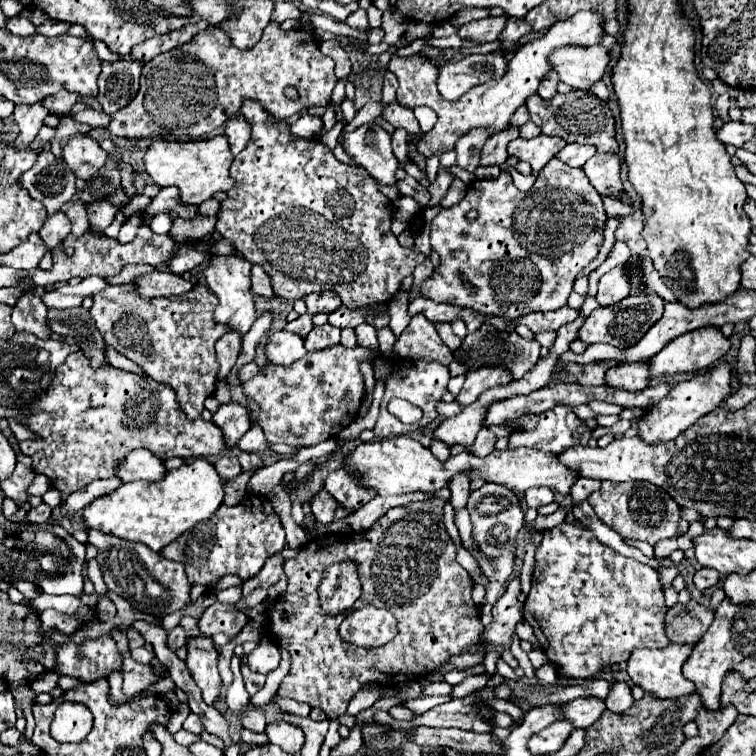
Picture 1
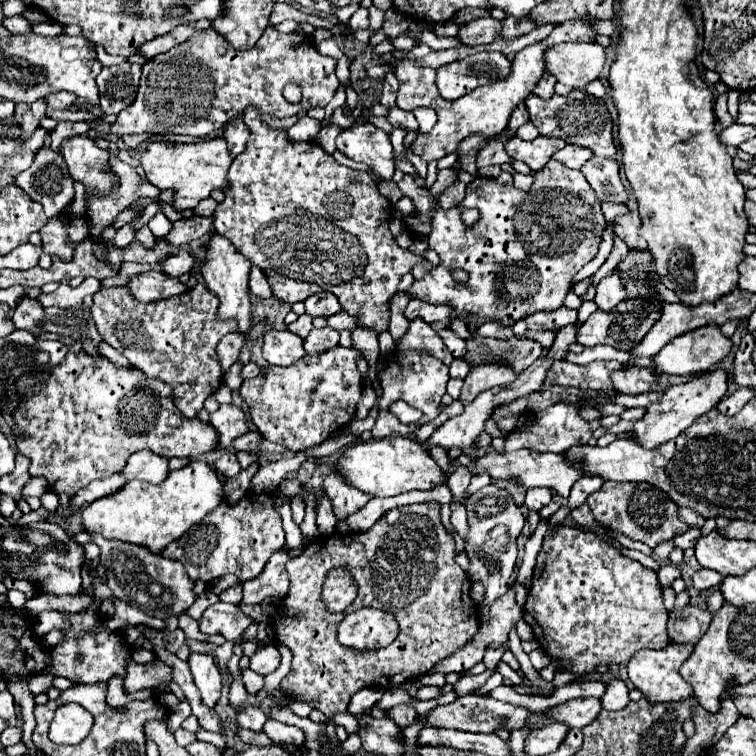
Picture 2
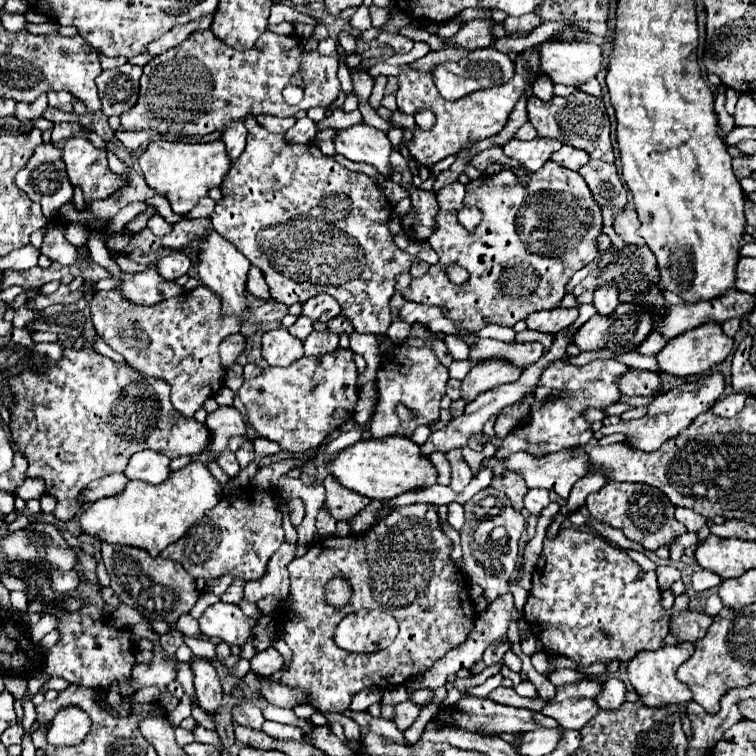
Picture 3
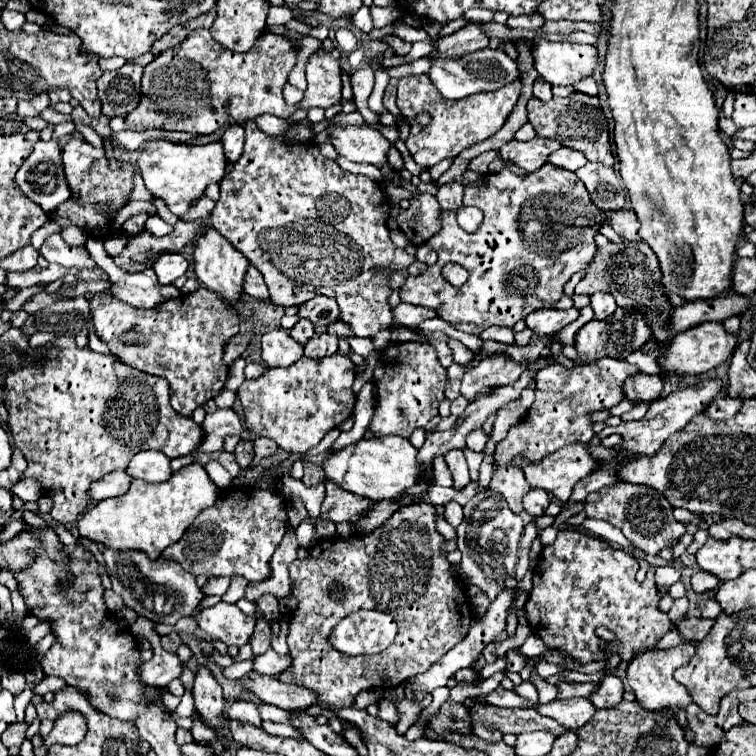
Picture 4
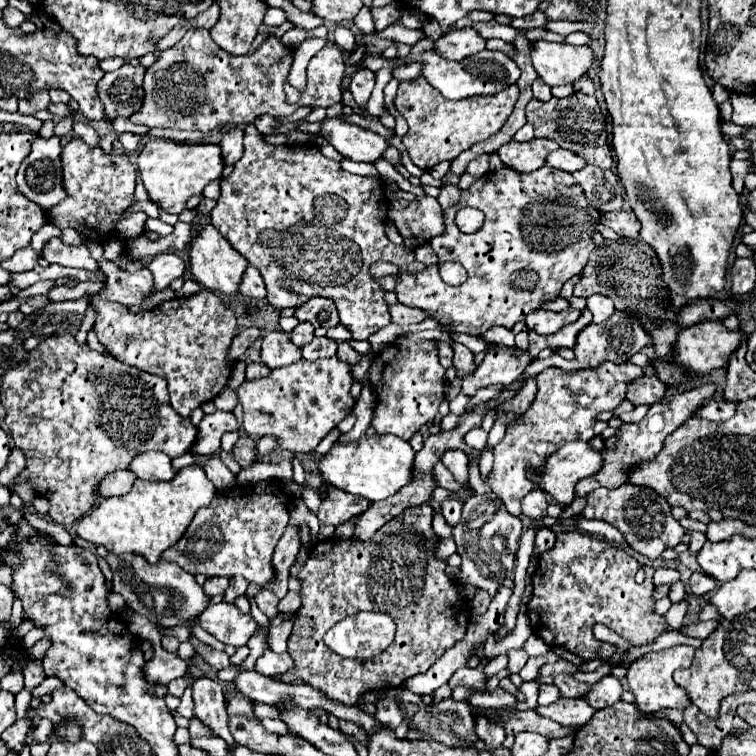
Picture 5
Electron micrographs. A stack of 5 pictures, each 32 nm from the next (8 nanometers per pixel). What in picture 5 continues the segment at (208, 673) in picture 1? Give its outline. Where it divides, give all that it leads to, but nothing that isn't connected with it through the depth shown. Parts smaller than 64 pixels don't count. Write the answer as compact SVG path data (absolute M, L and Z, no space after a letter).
M200 676L192 684L194 692L194 716L200 718L204 726L208 726L216 736L224 738L230 746L234 744L232 734L228 732L228 714L222 688L216 680Z

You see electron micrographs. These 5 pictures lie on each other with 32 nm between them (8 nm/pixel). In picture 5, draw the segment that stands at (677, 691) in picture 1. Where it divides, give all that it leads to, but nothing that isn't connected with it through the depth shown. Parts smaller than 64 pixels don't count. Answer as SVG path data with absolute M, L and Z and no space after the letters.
M674 646L674 648L662 650L662 652L650 652L650 654L638 658L638 660L634 660L628 666L628 676L626 676L628 686L630 686L632 694L636 696L636 704L638 704L638 708L642 712L654 714L654 712L664 710L664 708L680 708L680 710L684 710L690 704L688 694L684 692L684 688L680 688L674 682L672 674L678 668L686 668L692 662L692 656L694 656L692 646Z

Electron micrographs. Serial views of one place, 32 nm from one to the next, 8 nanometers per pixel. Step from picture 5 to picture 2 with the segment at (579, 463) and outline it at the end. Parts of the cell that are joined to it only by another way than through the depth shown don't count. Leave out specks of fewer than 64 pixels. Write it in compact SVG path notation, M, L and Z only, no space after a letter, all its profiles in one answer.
M516 450L516 452L490 452L482 458L468 458L466 454L458 456L456 460L450 460L448 468L450 468L450 474L458 468L458 466L464 466L468 470L474 470L474 474L478 472L486 472L490 474L492 482L494 480L510 480L522 488L536 488L536 486L544 486L544 488L550 488L554 492L558 492L560 496L568 496L570 494L570 488L574 486L574 482L582 476L580 472L580 464L568 464L564 460L560 460L562 454L542 454L542 452L532 452L532 450Z

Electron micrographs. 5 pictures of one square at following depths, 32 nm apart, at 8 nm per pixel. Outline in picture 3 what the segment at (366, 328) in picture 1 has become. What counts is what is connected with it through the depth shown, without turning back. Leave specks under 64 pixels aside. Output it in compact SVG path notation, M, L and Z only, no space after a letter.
M352 332L350 334L350 350L364 356L364 360L368 364L364 374L360 374L360 378L358 378L358 386L364 386L368 382L376 382L376 372L378 372L378 366L380 366L380 360L382 360L376 334Z

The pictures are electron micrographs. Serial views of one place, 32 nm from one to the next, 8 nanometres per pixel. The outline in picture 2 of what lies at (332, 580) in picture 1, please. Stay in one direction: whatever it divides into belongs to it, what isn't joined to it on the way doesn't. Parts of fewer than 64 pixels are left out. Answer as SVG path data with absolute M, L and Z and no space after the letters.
M332 568L322 584L322 602L330 612L344 612L356 600L356 580L348 568Z

